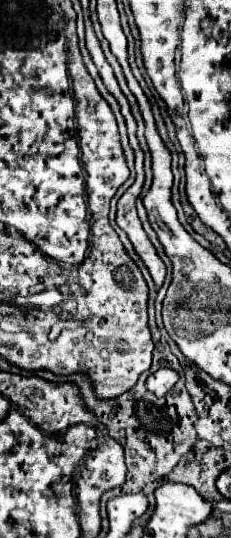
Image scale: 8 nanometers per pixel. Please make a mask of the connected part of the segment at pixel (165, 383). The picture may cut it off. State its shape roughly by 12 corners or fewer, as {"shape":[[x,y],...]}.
{"shape":[[161,368],[147,378],[155,396],[165,396],[179,380],[171,368]]}

